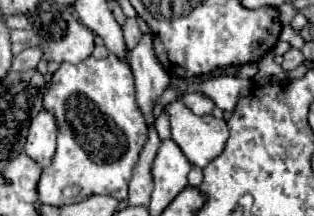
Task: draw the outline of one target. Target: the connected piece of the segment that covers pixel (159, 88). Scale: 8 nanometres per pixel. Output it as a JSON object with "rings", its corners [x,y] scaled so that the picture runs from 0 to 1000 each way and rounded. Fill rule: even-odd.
{"rings":[[[452,157],[452,185],[433,204],[433,222],[408,259],[408,296],[433,361],[433,463],[439,491],[465,546],[465,565],[484,583],[484,491],[497,454],[529,417],[541,380],[541,343],[516,315],[503,269],[484,231],[484,167]]]}

